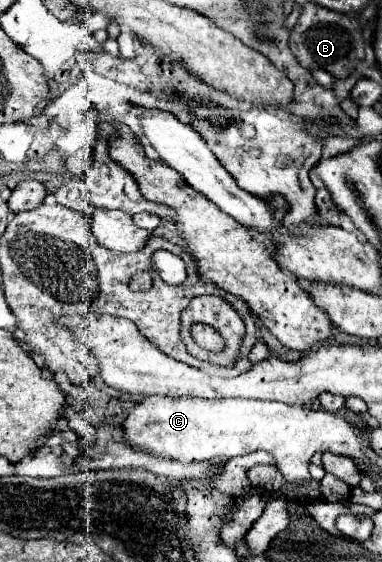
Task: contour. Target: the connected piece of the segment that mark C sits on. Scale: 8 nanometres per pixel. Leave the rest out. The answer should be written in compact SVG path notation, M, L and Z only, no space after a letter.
M146 397L144 401L136 403L130 415L124 421L124 437L130 445L154 453L154 455L164 455L174 461L222 461L222 459L232 459L238 455L252 453L256 449L268 451L274 461L278 471L284 475L286 481L304 481L302 487L298 489L282 489L288 497L312 497L321 498L320 481L310 479L308 465L310 457L316 451L330 451L346 457L356 457L364 459L364 447L366 437L362 431L356 435L356 427L352 427L344 417L328 413L324 409L314 411L310 405L300 407L300 405L284 405L276 401L252 401L252 399L220 399L220 401L200 401L194 397L184 397L184 399L170 399L170 397Z

